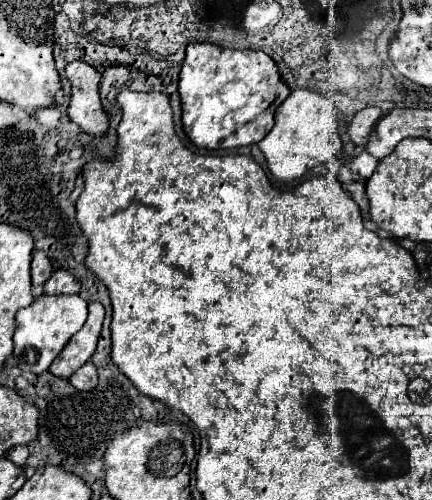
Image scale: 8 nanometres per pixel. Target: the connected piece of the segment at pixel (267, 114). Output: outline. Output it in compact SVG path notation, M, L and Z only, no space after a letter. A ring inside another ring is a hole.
M189 44L179 76L183 126L199 148L239 148L257 144L273 128L275 110L289 96L277 64L259 50L225 50L213 44Z

